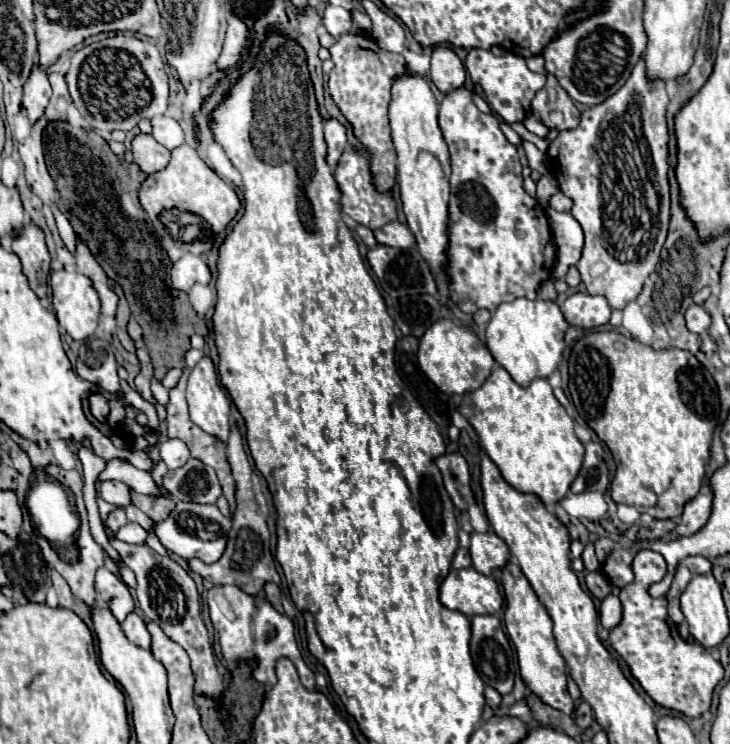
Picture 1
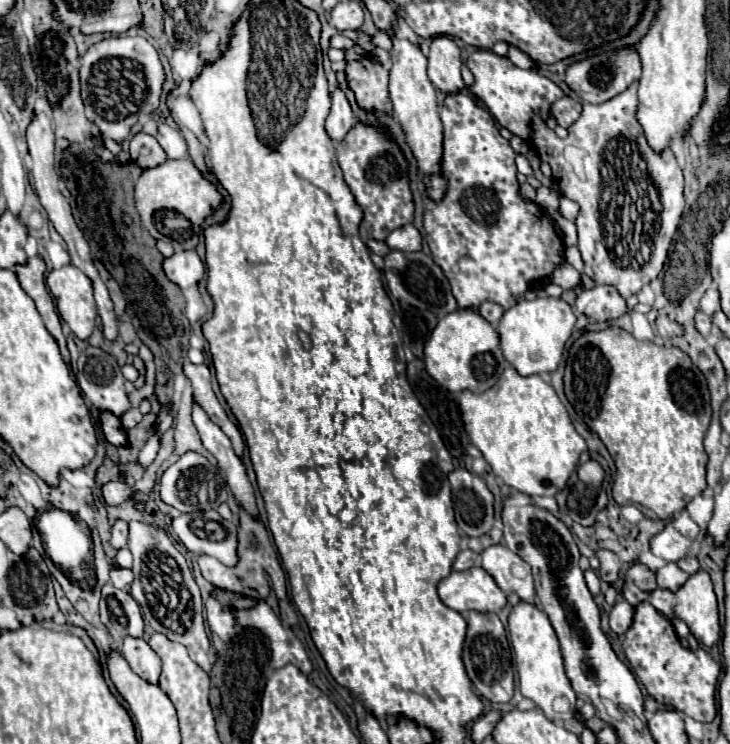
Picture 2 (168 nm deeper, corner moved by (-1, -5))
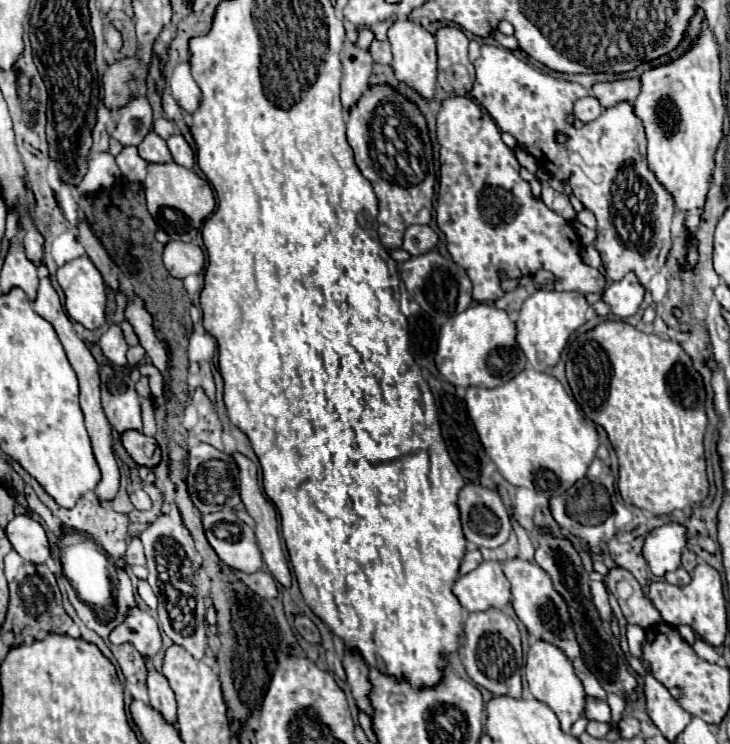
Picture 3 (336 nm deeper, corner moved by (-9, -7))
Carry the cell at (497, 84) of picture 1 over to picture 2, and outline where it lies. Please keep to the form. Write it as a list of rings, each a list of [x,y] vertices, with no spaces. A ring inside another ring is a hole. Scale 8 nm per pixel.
[[[476,50],[476,52],[472,52],[472,54],[468,56],[468,62],[466,62],[466,64],[468,64],[470,72],[474,74],[474,84],[470,86],[470,92],[472,92],[476,98],[480,98],[480,100],[484,102],[484,106],[490,110],[490,114],[498,120],[498,124],[500,124],[502,128],[508,128],[512,134],[520,136],[522,140],[530,140],[530,142],[534,144],[534,148],[538,150],[540,160],[544,160],[544,162],[550,164],[552,176],[554,176],[554,180],[556,180],[556,184],[558,184],[562,196],[568,194],[570,200],[578,202],[580,214],[578,214],[578,218],[576,218],[576,228],[578,228],[578,248],[580,248],[580,254],[582,254],[582,260],[584,260],[584,274],[590,276],[596,284],[614,286],[614,288],[620,292],[622,298],[630,298],[630,296],[634,296],[642,286],[650,284],[650,282],[658,276],[658,272],[662,270],[662,266],[664,266],[664,262],[666,262],[668,246],[670,246],[670,242],[672,242],[672,236],[674,236],[674,232],[676,232],[676,228],[678,228],[678,222],[680,222],[680,216],[682,216],[682,208],[684,208],[684,194],[682,194],[684,178],[682,178],[682,170],[680,170],[680,166],[678,166],[678,162],[676,162],[674,150],[672,150],[672,148],[666,148],[666,150],[662,150],[662,152],[654,152],[654,150],[650,148],[650,144],[648,144],[644,132],[642,132],[640,122],[636,120],[636,110],[638,110],[636,86],[638,86],[638,82],[634,82],[632,86],[628,86],[626,92],[618,94],[616,98],[612,98],[612,100],[608,100],[608,102],[604,102],[604,104],[596,104],[596,106],[594,106],[594,104],[584,104],[582,116],[580,116],[580,118],[570,126],[570,130],[568,130],[568,138],[560,140],[560,138],[558,138],[552,130],[548,130],[546,124],[544,124],[546,118],[548,118],[548,114],[550,114],[550,104],[552,104],[556,98],[560,98],[560,96],[564,94],[550,78],[540,76],[536,70],[522,70],[522,68],[516,68],[516,66],[512,66],[512,62],[510,62],[508,58],[496,56],[492,50]],[[604,164],[608,166],[608,168],[606,168],[606,170],[608,170],[606,178],[604,178],[604,174],[600,172],[600,168],[604,168]],[[630,256],[632,256],[632,258],[630,258]]]

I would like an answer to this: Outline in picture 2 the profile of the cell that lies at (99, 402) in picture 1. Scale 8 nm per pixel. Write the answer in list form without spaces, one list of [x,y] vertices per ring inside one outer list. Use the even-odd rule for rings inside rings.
[[[108,410],[100,412],[100,426],[102,426],[102,432],[110,444],[114,444],[114,446],[126,444],[126,432],[122,430],[120,420],[112,412],[108,412]]]

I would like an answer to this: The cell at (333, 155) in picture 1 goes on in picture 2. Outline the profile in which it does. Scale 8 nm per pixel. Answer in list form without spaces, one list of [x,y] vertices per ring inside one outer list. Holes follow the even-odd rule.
[[[336,90],[332,94],[330,116],[326,118],[326,132],[328,132],[328,136],[334,142],[342,142],[344,136],[348,134],[348,130],[354,124],[356,124],[356,120],[354,120],[354,114],[352,114],[352,108],[350,108],[346,96],[340,90]]]

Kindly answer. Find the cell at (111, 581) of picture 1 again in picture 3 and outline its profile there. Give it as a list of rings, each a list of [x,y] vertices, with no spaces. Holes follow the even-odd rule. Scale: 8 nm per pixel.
[[[132,608],[126,620],[112,630],[110,642],[114,644],[130,642],[146,658],[154,658],[154,654],[162,648],[162,636],[156,620],[140,608]]]

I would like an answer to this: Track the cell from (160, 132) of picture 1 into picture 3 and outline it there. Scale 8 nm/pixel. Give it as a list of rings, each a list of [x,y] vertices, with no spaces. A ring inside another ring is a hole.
[[[180,132],[172,134],[168,140],[168,148],[172,152],[172,158],[176,164],[184,166],[184,168],[192,168],[196,163],[196,155],[193,148],[190,148],[190,144],[184,140],[184,136]]]

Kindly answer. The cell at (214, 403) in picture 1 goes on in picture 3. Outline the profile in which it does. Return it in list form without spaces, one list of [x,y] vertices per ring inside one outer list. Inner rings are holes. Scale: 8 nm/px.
[[[232,454],[234,460],[238,462],[238,468],[240,468],[240,498],[248,510],[248,514],[256,520],[256,538],[258,538],[258,544],[260,544],[260,550],[262,550],[262,558],[264,558],[264,564],[268,566],[270,574],[274,576],[276,582],[280,582],[284,588],[290,588],[292,584],[292,574],[290,574],[290,568],[288,568],[288,562],[286,562],[286,556],[282,552],[282,546],[280,546],[280,536],[278,536],[278,520],[276,520],[276,510],[272,506],[272,502],[262,494],[260,486],[258,486],[258,480],[256,480],[256,466],[242,454]]]

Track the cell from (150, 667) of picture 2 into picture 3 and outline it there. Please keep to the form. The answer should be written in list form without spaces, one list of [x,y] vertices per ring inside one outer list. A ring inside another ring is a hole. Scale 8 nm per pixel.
[[[146,662],[150,674],[148,674],[148,694],[150,694],[150,706],[154,710],[158,710],[162,714],[162,718],[168,724],[176,724],[178,716],[176,716],[176,700],[174,700],[174,692],[170,688],[170,684],[166,682],[166,678],[154,670],[152,662]]]

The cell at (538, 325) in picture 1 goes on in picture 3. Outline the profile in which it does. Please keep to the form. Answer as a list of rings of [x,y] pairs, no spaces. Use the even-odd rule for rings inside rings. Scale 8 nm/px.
[[[538,290],[528,296],[518,314],[518,346],[526,354],[528,362],[544,372],[548,366],[554,366],[560,360],[560,354],[570,338],[570,334],[586,322],[588,302],[580,292],[558,292],[558,290]]]

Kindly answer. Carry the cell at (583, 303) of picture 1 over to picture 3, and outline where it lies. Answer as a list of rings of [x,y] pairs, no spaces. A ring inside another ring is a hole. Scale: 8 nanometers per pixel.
[[[628,272],[622,280],[612,282],[604,290],[602,300],[610,304],[612,314],[616,314],[618,318],[624,320],[624,318],[636,314],[636,310],[640,308],[640,304],[644,300],[644,286],[640,284],[640,280],[634,272]]]

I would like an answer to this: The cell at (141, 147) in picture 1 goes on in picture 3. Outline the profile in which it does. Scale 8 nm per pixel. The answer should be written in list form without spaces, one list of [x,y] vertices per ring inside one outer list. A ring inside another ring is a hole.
[[[154,132],[146,134],[146,138],[138,146],[138,152],[146,162],[170,162],[172,160],[172,154],[166,142]]]

